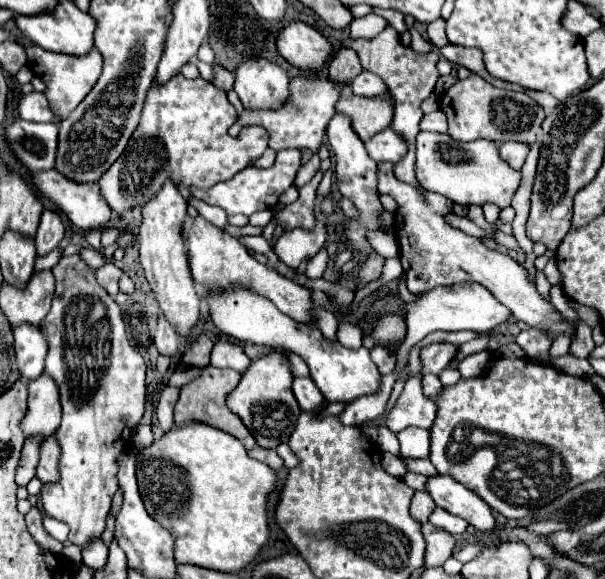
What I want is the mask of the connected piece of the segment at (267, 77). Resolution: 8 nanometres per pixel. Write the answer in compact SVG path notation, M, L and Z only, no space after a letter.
M266 60L244 62L236 70L234 90L248 110L274 110L288 100L286 72Z

